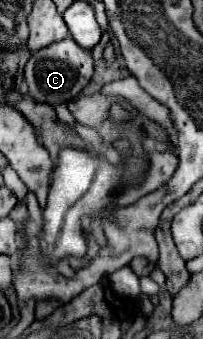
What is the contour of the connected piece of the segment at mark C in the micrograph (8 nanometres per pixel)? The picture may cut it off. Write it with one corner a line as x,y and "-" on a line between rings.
65,37
63,41
51,43
49,47
43,47
35,53
31,53
31,59
25,65
25,83
29,89
29,97
37,103
47,105
65,105
71,99
75,99
83,87
89,83
93,75
93,57
87,49
79,47
73,37

